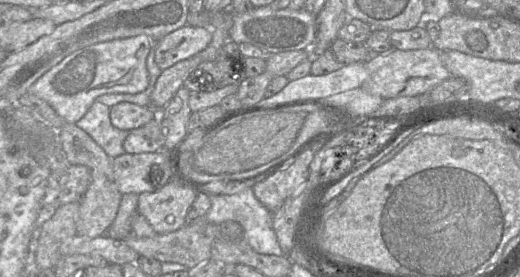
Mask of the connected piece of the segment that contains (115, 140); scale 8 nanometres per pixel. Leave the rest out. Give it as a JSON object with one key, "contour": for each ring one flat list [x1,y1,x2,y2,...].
{"contour":[[95,100,75,125,85,131,111,159,126,153,123,143,130,131,112,125,109,106]]}

